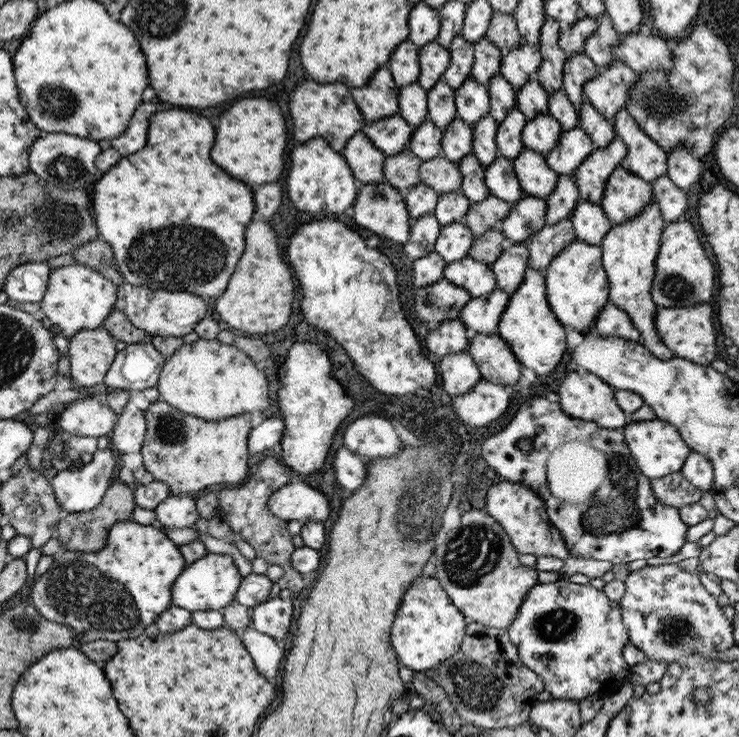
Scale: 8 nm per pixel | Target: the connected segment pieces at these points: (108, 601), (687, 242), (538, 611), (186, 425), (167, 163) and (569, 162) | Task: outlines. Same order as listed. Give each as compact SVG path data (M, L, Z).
M131 521L115 522L109 532L105 546L97 552L62 551L53 556L47 572L35 578L30 598L35 609L46 620L69 627L79 643L109 640L117 643L144 634L145 628L172 605L171 586L183 570L185 561L177 546L167 538L165 531L152 525L140 525Z
M681 219L665 223L659 238L659 249L655 260L655 274L649 288L651 300L658 306L675 308L707 302L713 294L715 272L691 224Z
M562 581L537 583L529 588L518 615L507 628L511 644L517 647L521 663L529 668L543 683L543 690L553 699L583 700L591 694L606 695L625 682L629 667L624 662L621 649L628 643L626 627L622 624L621 610L615 601L608 600L602 590L591 585Z
M159 398L144 411L144 439L140 454L142 465L153 481L165 483L173 496L193 496L197 490L211 488L213 484L224 484L226 487L241 484L248 470L250 414L213 422L185 415L172 407Z
M167 110L167 112L153 114L149 118L149 132L147 132L147 144L145 144L145 148L141 148L141 152L135 152L135 154L131 154L127 158L121 158L111 170L100 172L99 176L101 178L98 178L89 187L91 213L93 213L93 223L97 227L97 238L111 245L117 271L119 271L119 275L123 276L125 283L147 287L154 291L191 292L191 294L204 299L207 297L217 298L225 290L225 284L231 278L231 274L233 274L233 270L235 270L237 262L240 260L239 256L244 252L243 246L245 246L245 239L243 239L243 234L245 234L247 224L251 222L251 218L253 217L251 212L255 210L255 206L253 206L251 188L245 186L239 180L233 180L231 176L227 176L227 172L223 172L221 168L217 168L217 164L211 162L209 150L213 146L213 140L215 140L215 128L211 126L211 122L207 118L203 118L199 114L191 114L191 112L183 112L183 110Z
M577 124L572 130L562 132L559 145L544 160L558 176L573 178L577 166L594 150L589 136Z

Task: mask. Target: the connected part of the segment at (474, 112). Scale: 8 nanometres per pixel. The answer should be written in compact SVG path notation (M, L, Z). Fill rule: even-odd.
M471 77L463 80L459 88L453 89L453 94L455 95L456 116L469 126L490 112L487 88L475 82Z

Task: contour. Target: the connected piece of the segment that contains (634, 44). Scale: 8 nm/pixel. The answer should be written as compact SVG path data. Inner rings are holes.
M639 31L619 35L613 56L634 73L663 70L667 74L673 68L670 43L660 35L645 36Z

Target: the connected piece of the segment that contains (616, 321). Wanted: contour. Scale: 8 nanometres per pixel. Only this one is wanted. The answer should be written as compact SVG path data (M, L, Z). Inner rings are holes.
M609 300L603 304L592 326L601 336L615 336L631 342L636 342L638 337L637 329L629 316Z

